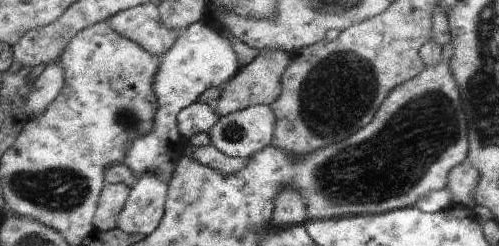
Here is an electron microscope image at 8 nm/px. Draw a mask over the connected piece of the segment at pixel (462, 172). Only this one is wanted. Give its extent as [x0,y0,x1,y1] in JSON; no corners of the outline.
[446,158,479,208]

